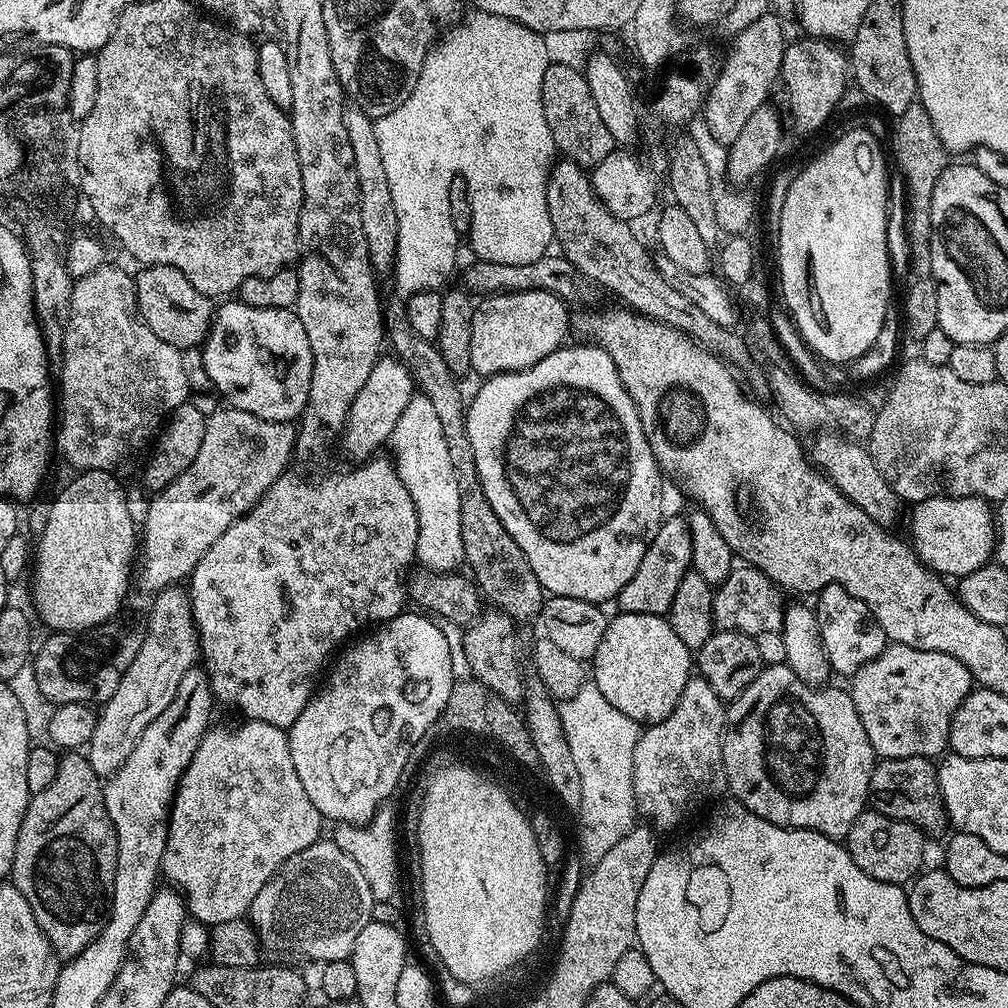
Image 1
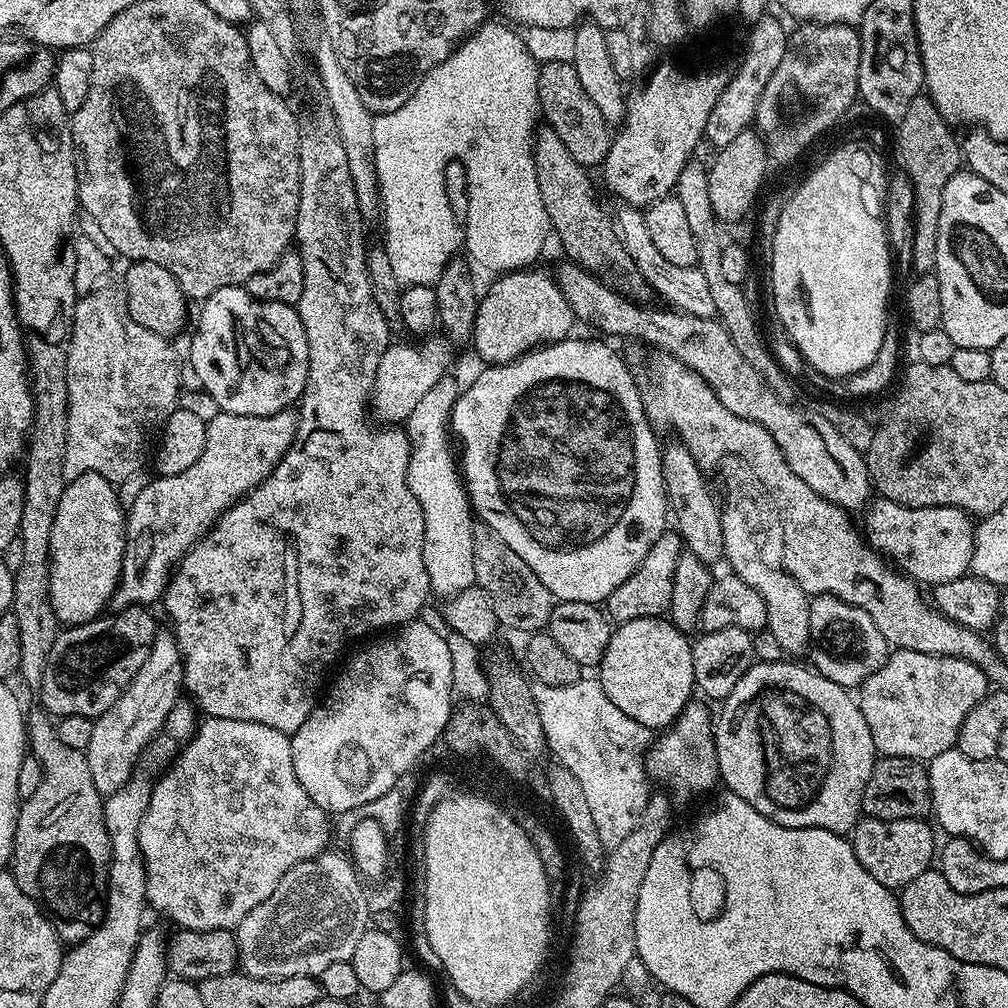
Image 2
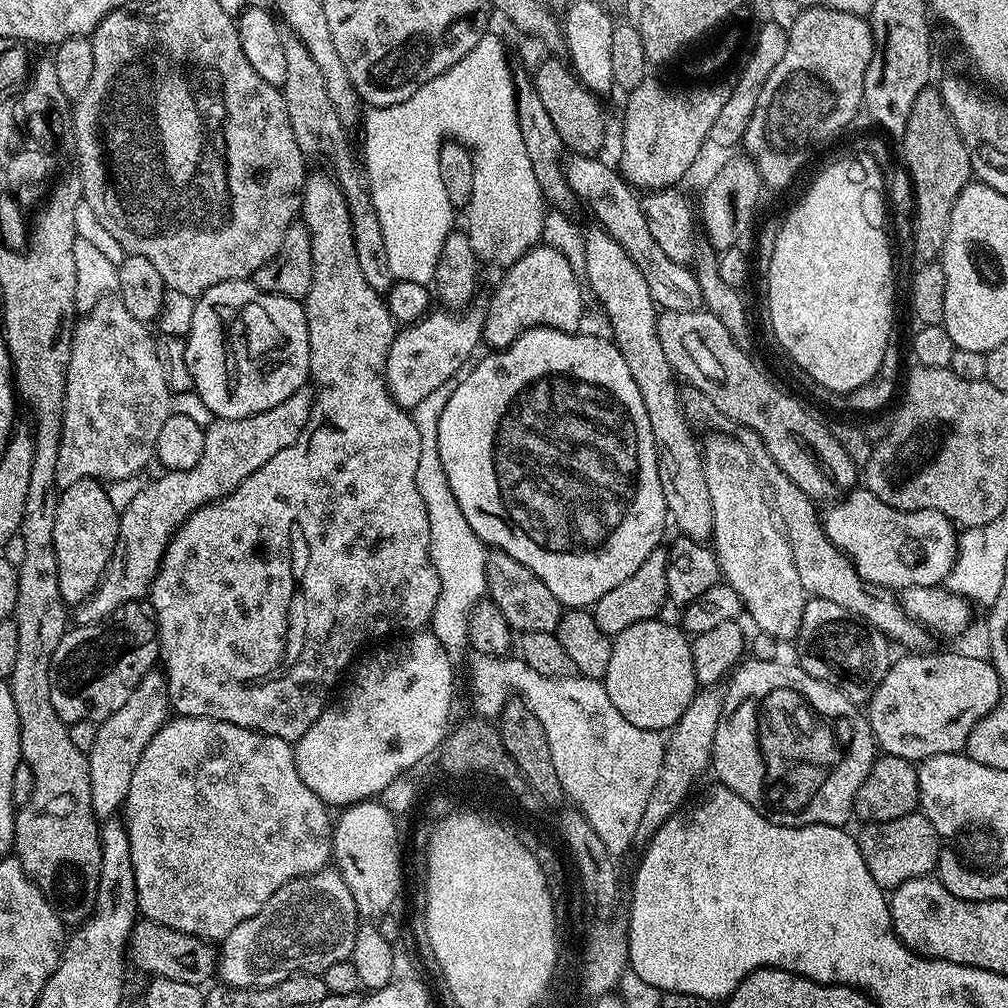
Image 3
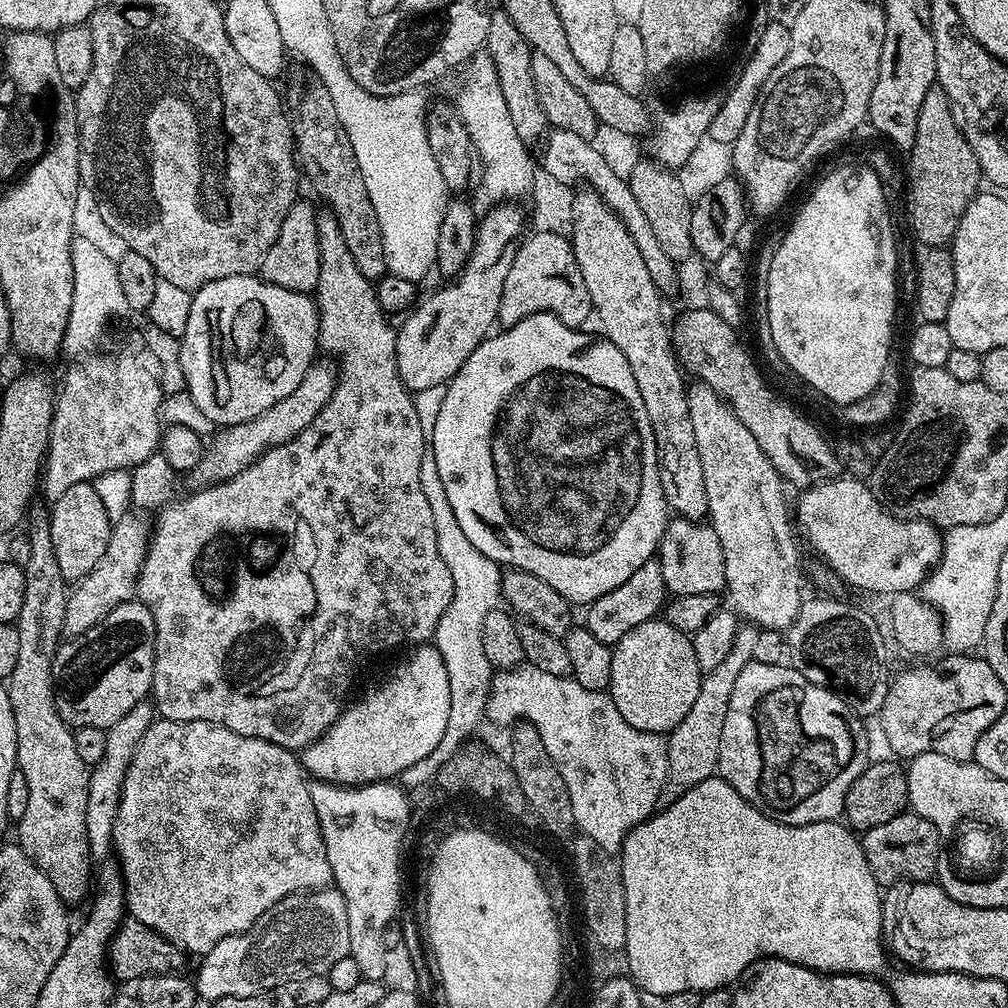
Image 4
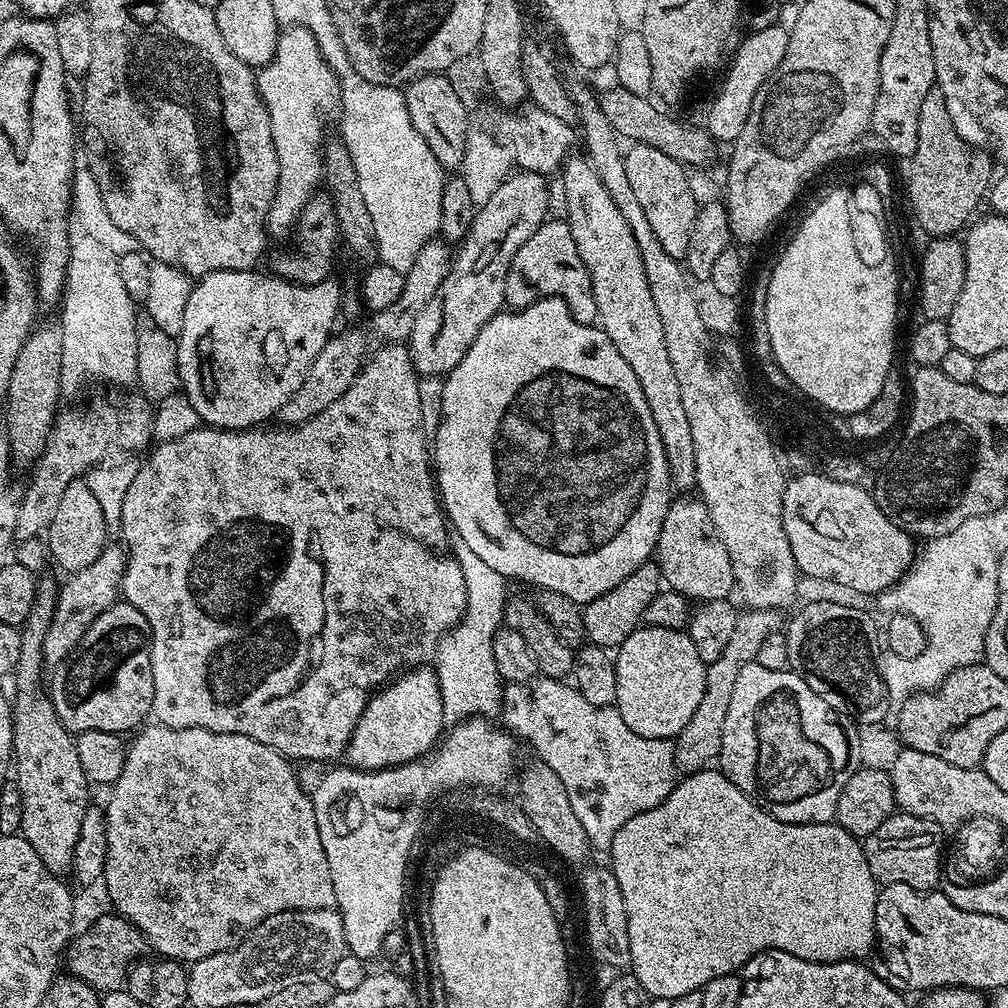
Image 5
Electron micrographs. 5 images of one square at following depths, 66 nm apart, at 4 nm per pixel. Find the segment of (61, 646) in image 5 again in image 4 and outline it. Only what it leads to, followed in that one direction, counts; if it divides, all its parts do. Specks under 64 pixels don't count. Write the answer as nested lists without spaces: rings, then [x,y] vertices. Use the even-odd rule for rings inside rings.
[[[127,514],[113,523],[106,554],[102,554],[102,558],[98,558],[98,566],[94,566],[94,570],[90,570],[90,574],[82,577],[69,591],[66,602],[68,619],[64,621],[64,631],[69,637],[86,634],[86,630],[96,624],[102,624],[110,610],[136,596],[136,580],[148,553],[150,524],[142,517],[134,515]]]

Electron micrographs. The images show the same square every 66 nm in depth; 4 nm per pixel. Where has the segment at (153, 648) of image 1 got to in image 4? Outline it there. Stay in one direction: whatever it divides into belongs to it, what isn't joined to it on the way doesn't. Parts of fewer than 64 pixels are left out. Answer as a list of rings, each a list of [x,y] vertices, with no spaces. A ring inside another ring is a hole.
[[[141,702],[126,714],[114,726],[104,733],[106,750],[102,750],[102,758],[91,765],[86,794],[86,838],[90,846],[93,861],[102,862],[109,857],[114,834],[114,818],[118,818],[118,806],[122,798],[122,786],[126,778],[126,770],[134,758],[134,750],[138,750],[138,742],[142,742],[142,734],[146,734],[154,719],[154,708],[151,703]]]

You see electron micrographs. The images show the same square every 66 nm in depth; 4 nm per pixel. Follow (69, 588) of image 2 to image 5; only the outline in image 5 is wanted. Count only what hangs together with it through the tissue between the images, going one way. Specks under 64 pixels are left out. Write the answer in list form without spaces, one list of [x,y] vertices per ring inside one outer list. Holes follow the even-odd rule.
[[[83,479],[70,482],[70,486],[66,486],[66,494],[62,494],[62,502],[58,502],[58,510],[54,510],[54,518],[46,533],[51,559],[54,562],[56,559],[57,566],[65,568],[65,573],[71,574],[90,566],[90,562],[94,562],[94,558],[102,554],[109,540],[106,519],[103,518],[93,491]]]

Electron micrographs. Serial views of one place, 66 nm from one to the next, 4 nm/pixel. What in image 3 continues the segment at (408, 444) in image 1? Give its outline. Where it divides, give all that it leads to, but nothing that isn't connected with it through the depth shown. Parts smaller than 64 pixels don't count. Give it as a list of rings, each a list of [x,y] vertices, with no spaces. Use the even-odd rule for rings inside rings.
[[[451,383],[438,386],[438,390],[422,398],[422,402],[411,409],[411,414],[414,426],[418,426],[418,438],[422,438],[416,485],[418,494],[422,494],[422,502],[426,502],[426,514],[430,514],[430,562],[434,562],[434,570],[438,570],[440,583],[430,630],[449,654],[457,654],[469,647],[468,616],[476,603],[485,599],[488,590],[486,558],[489,549],[474,534],[474,530],[470,530],[470,522],[466,522],[466,514],[462,514],[458,498],[454,498],[454,490],[450,490],[450,482],[446,482],[446,470],[442,470],[438,454],[438,418],[442,418],[442,410],[446,410],[446,402],[450,402],[452,389]]]

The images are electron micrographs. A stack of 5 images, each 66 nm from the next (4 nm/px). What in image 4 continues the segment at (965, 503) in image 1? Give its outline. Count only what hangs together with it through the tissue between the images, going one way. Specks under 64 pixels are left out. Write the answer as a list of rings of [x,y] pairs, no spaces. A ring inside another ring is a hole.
[[[837,478],[824,484],[805,487],[800,501],[794,504],[794,524],[799,535],[808,539],[808,544],[821,556],[823,563],[837,577],[848,584],[861,588],[861,593],[913,592],[923,585],[933,568],[940,562],[944,549],[941,529],[925,520],[903,520],[880,505],[874,498],[871,487],[863,479]]]

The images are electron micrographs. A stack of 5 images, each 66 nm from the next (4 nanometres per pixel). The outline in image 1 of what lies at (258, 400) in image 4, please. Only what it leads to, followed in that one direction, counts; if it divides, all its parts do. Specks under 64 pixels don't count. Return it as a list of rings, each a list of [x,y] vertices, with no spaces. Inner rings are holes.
[[[228,298],[224,304],[215,309],[212,329],[202,345],[204,352],[204,372],[229,405],[238,410],[246,410],[263,420],[270,422],[299,421],[310,394],[310,378],[312,377],[312,351],[310,338],[306,338],[306,330],[302,330],[302,322],[290,308],[259,308],[246,306],[238,298]]]

